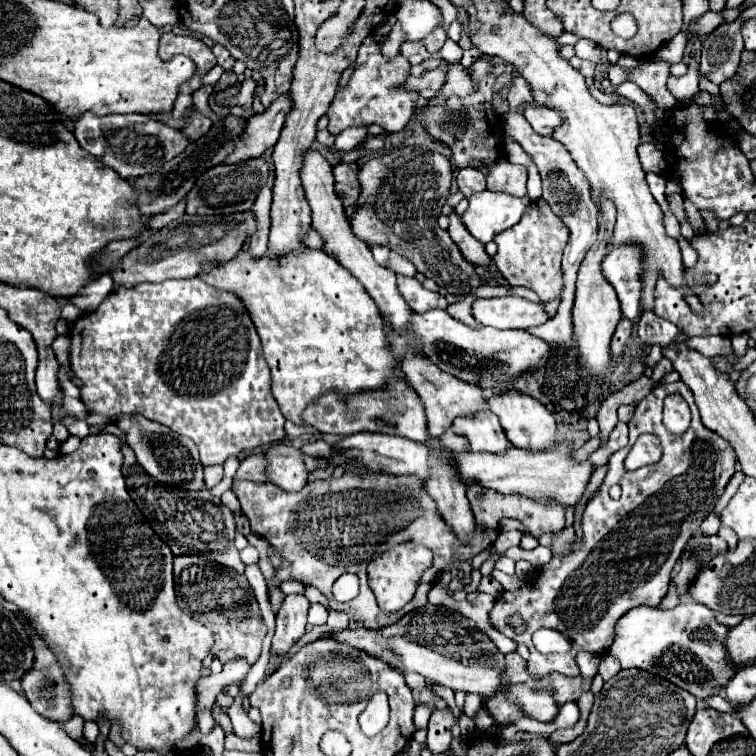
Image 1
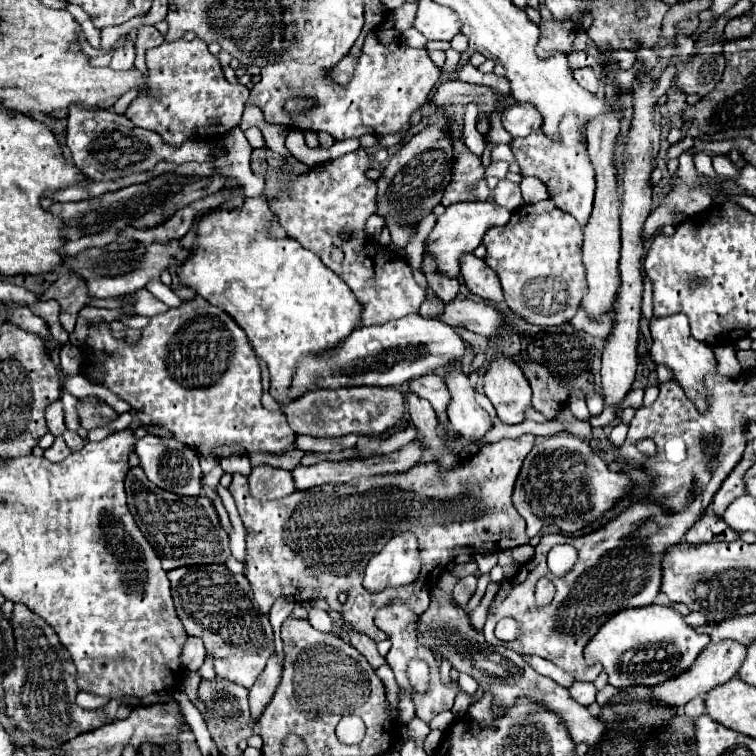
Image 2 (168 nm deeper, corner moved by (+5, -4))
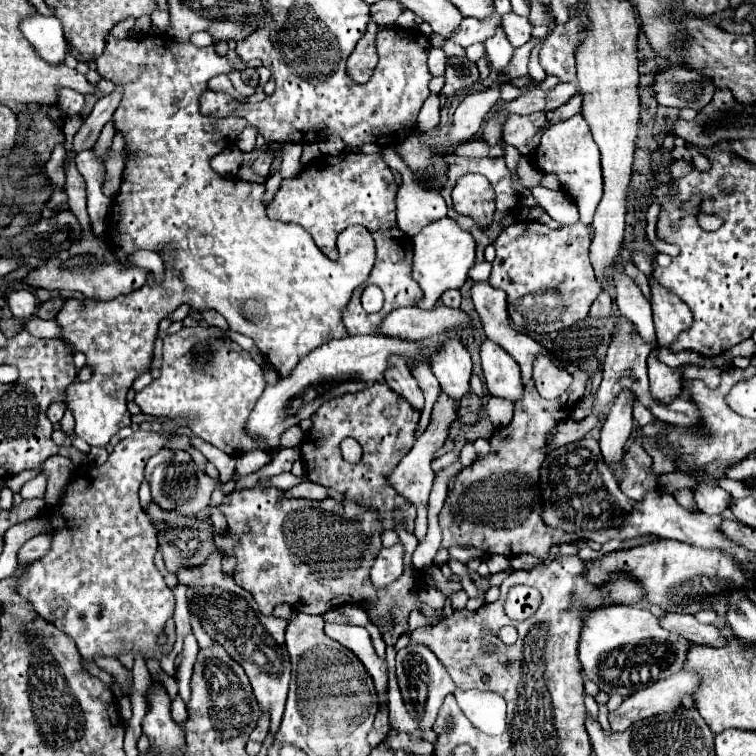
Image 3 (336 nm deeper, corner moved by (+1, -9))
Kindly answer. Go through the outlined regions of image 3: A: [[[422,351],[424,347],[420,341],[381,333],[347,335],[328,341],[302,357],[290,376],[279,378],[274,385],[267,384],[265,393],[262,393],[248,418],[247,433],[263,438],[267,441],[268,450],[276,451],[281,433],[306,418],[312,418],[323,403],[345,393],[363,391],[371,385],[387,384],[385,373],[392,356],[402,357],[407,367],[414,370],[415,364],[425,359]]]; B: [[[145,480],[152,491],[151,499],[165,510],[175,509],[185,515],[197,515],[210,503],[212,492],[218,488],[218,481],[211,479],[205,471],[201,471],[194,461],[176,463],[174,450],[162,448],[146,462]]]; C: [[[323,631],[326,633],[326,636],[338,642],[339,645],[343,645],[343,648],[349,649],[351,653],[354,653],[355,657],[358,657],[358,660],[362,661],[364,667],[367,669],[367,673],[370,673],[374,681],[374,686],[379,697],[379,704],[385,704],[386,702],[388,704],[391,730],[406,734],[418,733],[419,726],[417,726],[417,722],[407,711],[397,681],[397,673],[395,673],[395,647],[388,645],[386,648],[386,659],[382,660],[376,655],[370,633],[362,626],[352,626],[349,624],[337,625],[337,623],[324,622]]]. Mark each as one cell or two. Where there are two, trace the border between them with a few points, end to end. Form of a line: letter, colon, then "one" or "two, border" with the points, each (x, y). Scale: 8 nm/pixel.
A: one
B: one
C: two, border (385, 659), (387, 680), (387, 701)

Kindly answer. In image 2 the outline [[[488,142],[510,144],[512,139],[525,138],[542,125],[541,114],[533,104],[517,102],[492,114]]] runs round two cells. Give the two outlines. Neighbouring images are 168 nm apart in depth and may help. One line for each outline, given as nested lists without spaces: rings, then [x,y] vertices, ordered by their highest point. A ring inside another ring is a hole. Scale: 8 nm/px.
[[[517,102],[502,114],[502,126],[513,139],[525,138],[542,125],[541,114],[533,104]]]
[[[504,110],[496,111],[492,114],[492,120],[490,120],[490,129],[487,132],[488,142],[492,142],[493,144],[510,144],[512,141],[512,137],[506,130],[504,130],[504,126],[502,126],[502,114]]]

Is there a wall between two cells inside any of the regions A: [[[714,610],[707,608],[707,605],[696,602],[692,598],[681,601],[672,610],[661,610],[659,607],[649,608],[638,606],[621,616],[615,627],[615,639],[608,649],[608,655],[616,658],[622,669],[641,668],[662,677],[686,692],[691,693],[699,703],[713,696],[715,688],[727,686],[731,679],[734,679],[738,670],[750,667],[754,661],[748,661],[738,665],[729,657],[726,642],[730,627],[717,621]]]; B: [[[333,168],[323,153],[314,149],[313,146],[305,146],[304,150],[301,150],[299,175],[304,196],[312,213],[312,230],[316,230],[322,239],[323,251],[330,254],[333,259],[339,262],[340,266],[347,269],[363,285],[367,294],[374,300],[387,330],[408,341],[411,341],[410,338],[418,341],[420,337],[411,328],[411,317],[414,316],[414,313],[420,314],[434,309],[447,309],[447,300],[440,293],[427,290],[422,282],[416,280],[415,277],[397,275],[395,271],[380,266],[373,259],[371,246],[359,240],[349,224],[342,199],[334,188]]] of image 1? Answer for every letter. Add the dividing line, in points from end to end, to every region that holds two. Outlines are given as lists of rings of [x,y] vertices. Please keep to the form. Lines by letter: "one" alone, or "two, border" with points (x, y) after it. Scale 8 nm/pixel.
A: one
B: two, border (397, 275), (396, 285), (398, 291), (408, 307), (414, 312)

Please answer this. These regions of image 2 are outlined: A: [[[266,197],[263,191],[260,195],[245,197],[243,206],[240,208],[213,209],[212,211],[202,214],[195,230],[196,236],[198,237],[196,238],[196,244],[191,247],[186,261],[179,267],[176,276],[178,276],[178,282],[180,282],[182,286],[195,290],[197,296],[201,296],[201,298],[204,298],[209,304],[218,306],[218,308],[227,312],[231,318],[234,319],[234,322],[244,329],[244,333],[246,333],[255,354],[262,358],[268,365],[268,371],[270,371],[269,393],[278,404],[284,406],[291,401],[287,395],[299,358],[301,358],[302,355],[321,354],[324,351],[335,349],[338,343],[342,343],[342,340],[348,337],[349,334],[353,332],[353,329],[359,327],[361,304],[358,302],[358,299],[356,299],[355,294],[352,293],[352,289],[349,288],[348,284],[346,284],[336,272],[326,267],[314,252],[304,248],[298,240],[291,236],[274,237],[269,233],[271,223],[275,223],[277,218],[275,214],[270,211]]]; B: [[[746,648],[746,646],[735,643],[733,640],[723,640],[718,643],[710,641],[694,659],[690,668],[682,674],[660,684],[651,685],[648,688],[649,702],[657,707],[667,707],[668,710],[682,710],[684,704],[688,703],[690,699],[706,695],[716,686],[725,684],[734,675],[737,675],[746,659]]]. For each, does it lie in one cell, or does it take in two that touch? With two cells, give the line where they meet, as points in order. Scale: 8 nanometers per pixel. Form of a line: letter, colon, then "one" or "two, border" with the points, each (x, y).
A: one
B: one

